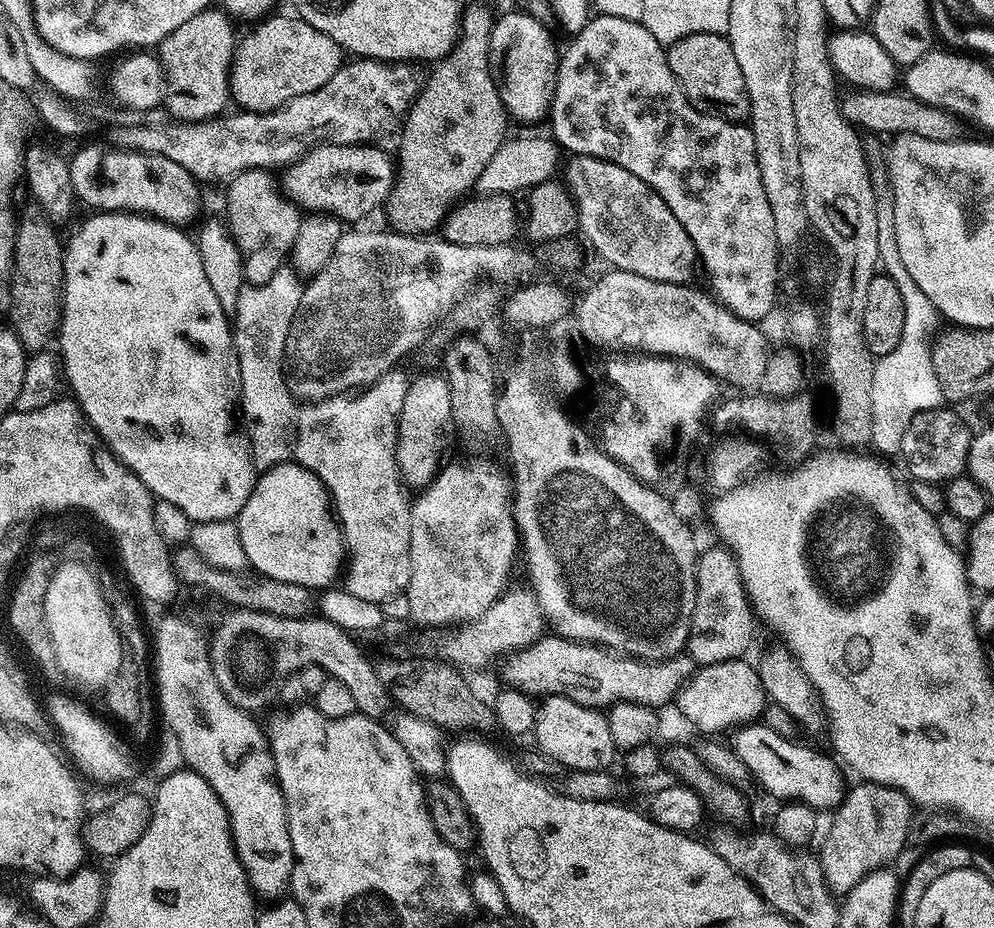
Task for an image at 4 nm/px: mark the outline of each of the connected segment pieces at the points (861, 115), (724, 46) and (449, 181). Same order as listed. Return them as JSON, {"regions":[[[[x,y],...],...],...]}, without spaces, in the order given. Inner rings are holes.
{"regions":[[[[852,90],[849,93],[848,97],[845,95],[841,99],[840,109],[853,126],[865,133],[867,133],[866,131],[888,132],[887,134],[909,132],[910,134],[918,134],[922,138],[930,138],[934,142],[959,141],[961,139],[961,117],[956,116],[953,112],[947,112],[945,108],[930,106],[900,90],[891,92]]],[[[691,33],[668,46],[666,51],[668,71],[674,74],[678,86],[684,91],[684,97],[699,112],[733,122],[744,122],[749,119],[748,111],[752,103],[746,94],[746,78],[742,78],[742,69],[734,58],[734,50],[727,35]]],[[[469,3],[464,9],[464,17],[460,22],[460,38],[456,41],[456,45],[448,51],[440,60],[435,61],[431,65],[432,73],[428,76],[428,81],[424,84],[424,89],[415,93],[414,99],[411,101],[410,107],[403,117],[404,133],[400,136],[400,160],[398,156],[398,167],[394,172],[392,189],[386,201],[386,209],[388,208],[388,220],[391,231],[404,232],[408,236],[422,236],[432,234],[432,232],[441,227],[449,216],[449,211],[457,202],[463,201],[476,188],[478,178],[482,174],[482,170],[486,170],[486,162],[490,162],[490,158],[494,158],[494,150],[498,150],[498,146],[502,146],[506,137],[509,135],[508,124],[510,125],[510,117],[508,111],[504,109],[502,98],[496,89],[496,83],[492,77],[492,67],[490,66],[490,34],[494,23],[494,12],[491,12],[484,4]]]]}

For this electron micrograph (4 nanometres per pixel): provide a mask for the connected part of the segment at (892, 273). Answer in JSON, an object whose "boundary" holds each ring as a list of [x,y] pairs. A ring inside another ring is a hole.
{"boundary":[[[873,157],[869,161],[869,173],[874,192],[874,213],[877,221],[877,241],[879,265],[883,273],[890,277],[903,295],[902,336],[898,345],[889,354],[875,361],[872,378],[872,436],[871,447],[881,455],[897,455],[901,448],[902,434],[909,425],[910,418],[927,408],[939,408],[943,405],[943,392],[938,376],[934,373],[932,349],[932,326],[940,316],[936,308],[918,289],[914,278],[902,263],[898,251],[898,240],[895,237],[894,194],[889,182],[887,163]]]}

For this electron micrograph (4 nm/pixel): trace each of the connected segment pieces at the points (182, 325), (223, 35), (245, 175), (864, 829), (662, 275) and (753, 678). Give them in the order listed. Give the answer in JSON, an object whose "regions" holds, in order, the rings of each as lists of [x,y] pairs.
{"regions":[[[[97,211],[97,212],[96,212],[96,213],[95,213],[95,214],[92,214],[92,217],[90,217],[90,218],[89,218],[89,220],[88,220],[88,221],[86,221],[86,222],[85,222],[85,224],[84,224],[84,225],[82,225],[82,226],[81,226],[81,228],[80,228],[80,230],[79,230],[79,231],[78,231],[78,232],[77,232],[77,233],[76,233],[76,234],[75,234],[75,236],[74,236],[74,239],[72,239],[72,240],[71,240],[71,242],[70,242],[70,244],[69,244],[69,242],[68,242],[68,243],[67,243],[67,246],[66,246],[66,247],[65,247],[65,248],[64,248],[64,249],[63,249],[63,255],[64,255],[64,289],[63,289],[63,316],[62,316],[62,318],[61,318],[61,320],[60,320],[60,329],[59,329],[59,333],[58,333],[58,344],[59,344],[59,342],[60,342],[60,348],[59,348],[59,347],[58,347],[58,352],[59,352],[59,355],[60,355],[60,356],[61,356],[61,357],[62,357],[62,366],[63,366],[63,369],[64,369],[64,373],[65,373],[65,379],[66,379],[66,382],[67,382],[67,385],[68,385],[68,386],[69,386],[69,387],[70,387],[70,388],[71,388],[71,386],[72,386],[72,392],[73,392],[73,393],[72,393],[72,392],[71,392],[71,395],[72,395],[72,396],[73,396],[73,397],[74,397],[74,399],[75,399],[75,401],[76,401],[76,403],[77,403],[77,404],[79,404],[79,406],[80,406],[80,408],[81,408],[81,410],[82,410],[82,411],[83,411],[83,412],[84,412],[84,416],[85,416],[85,417],[87,417],[87,419],[88,419],[88,421],[89,421],[89,422],[90,422],[90,423],[92,423],[92,428],[93,428],[93,430],[94,430],[94,431],[95,431],[95,432],[96,432],[96,433],[98,433],[98,435],[99,435],[99,436],[100,436],[100,438],[101,438],[101,440],[103,440],[103,441],[104,441],[104,443],[105,443],[105,444],[107,444],[107,445],[108,445],[108,448],[109,448],[109,450],[111,450],[111,451],[112,451],[112,453],[114,453],[114,454],[115,454],[115,455],[116,455],[116,456],[117,456],[117,457],[118,457],[118,458],[119,458],[119,459],[120,459],[120,460],[121,460],[121,462],[122,462],[122,463],[124,463],[124,465],[126,465],[126,467],[127,467],[127,468],[128,468],[128,469],[130,469],[130,471],[132,471],[132,472],[133,472],[133,473],[134,473],[134,475],[136,475],[136,477],[137,477],[137,478],[138,478],[138,479],[139,479],[139,480],[141,480],[141,481],[142,481],[142,483],[143,483],[143,484],[144,484],[144,485],[145,485],[145,486],[147,486],[147,487],[148,487],[148,489],[150,489],[150,490],[151,490],[151,491],[152,491],[152,495],[153,495],[153,497],[155,497],[155,499],[156,499],[156,500],[165,500],[165,501],[166,501],[166,502],[174,502],[174,506],[178,506],[178,510],[182,510],[182,511],[183,511],[183,512],[184,512],[184,513],[185,513],[185,514],[187,514],[187,515],[188,515],[188,516],[189,516],[189,517],[190,517],[190,518],[191,518],[191,519],[192,519],[192,521],[194,521],[194,522],[199,522],[199,521],[202,521],[202,520],[231,520],[231,521],[235,521],[235,519],[236,519],[236,517],[237,517],[237,516],[239,516],[239,515],[240,515],[240,511],[241,511],[241,510],[242,510],[242,506],[246,506],[246,498],[250,498],[250,494],[251,494],[251,493],[252,493],[252,488],[253,488],[253,487],[254,487],[254,485],[255,485],[255,484],[256,484],[256,477],[257,477],[257,475],[258,475],[258,469],[257,469],[257,468],[255,468],[255,466],[253,466],[253,465],[252,465],[252,452],[251,452],[251,451],[250,451],[250,449],[248,449],[248,433],[247,433],[247,432],[245,432],[245,431],[244,431],[244,429],[243,429],[243,427],[241,427],[241,425],[240,425],[240,424],[239,424],[239,423],[238,423],[238,416],[237,416],[237,412],[238,412],[238,405],[239,405],[239,402],[240,402],[240,355],[239,355],[239,354],[237,354],[237,352],[236,352],[236,346],[235,346],[235,343],[234,343],[234,332],[233,332],[233,329],[232,329],[232,328],[231,328],[231,327],[230,327],[230,318],[229,318],[229,316],[228,316],[228,315],[227,315],[227,314],[225,314],[225,313],[224,313],[224,311],[223,311],[223,310],[222,310],[222,306],[221,306],[221,305],[220,305],[220,303],[219,303],[219,302],[218,302],[218,298],[217,298],[217,297],[216,297],[216,296],[215,296],[215,295],[214,295],[214,290],[213,290],[213,289],[212,289],[212,288],[211,288],[211,286],[210,286],[210,282],[206,282],[206,273],[205,273],[205,272],[203,272],[203,271],[202,271],[202,258],[201,258],[201,257],[200,257],[200,255],[199,255],[199,254],[198,254],[198,250],[197,250],[197,249],[196,249],[196,241],[195,241],[195,239],[193,239],[193,237],[192,237],[192,236],[191,236],[191,235],[190,235],[190,236],[189,236],[189,237],[188,237],[188,236],[187,236],[187,234],[186,234],[186,233],[184,233],[184,232],[187,232],[187,231],[184,231],[184,230],[181,230],[181,229],[180,229],[180,228],[179,228],[179,227],[176,227],[176,226],[173,226],[173,225],[171,225],[171,224],[165,224],[165,223],[164,223],[164,221],[162,221],[162,220],[154,220],[154,219],[151,219],[151,218],[149,218],[149,217],[147,217],[147,216],[141,216],[141,215],[139,215],[139,214],[133,214],[133,213],[131,213],[131,212],[101,212],[101,211]]],[[[205,10],[182,22],[174,34],[158,45],[158,59],[164,71],[166,89],[163,107],[173,121],[195,122],[211,120],[223,113],[230,104],[228,74],[232,70],[232,54],[238,43],[237,33],[232,33],[233,21],[223,11]]],[[[252,169],[239,172],[226,184],[228,201],[224,204],[223,215],[226,217],[229,234],[234,238],[238,250],[244,253],[244,278],[252,286],[270,282],[277,270],[285,267],[294,246],[294,238],[298,238],[298,226],[302,219],[301,209],[284,195],[278,187],[277,177],[275,180],[272,176],[275,175],[267,169]]],[[[856,782],[844,793],[844,800],[831,813],[832,821],[828,824],[828,833],[824,836],[824,845],[818,851],[820,870],[824,875],[824,881],[833,893],[847,894],[851,888],[858,886],[862,878],[866,878],[871,872],[881,871],[900,851],[904,844],[909,843],[908,829],[913,827],[912,811],[914,805],[904,792],[894,790],[890,786],[881,784],[869,784]]],[[[593,156],[571,157],[566,170],[566,187],[572,194],[578,210],[580,226],[579,235],[584,235],[592,243],[592,248],[613,269],[622,272],[633,272],[642,274],[642,278],[650,278],[658,282],[670,282],[671,284],[688,284],[691,276],[698,272],[698,257],[694,242],[690,242],[690,234],[670,214],[666,202],[654,189],[642,178],[634,178],[630,170],[625,170],[616,163],[608,160],[594,158]]],[[[741,658],[703,665],[676,697],[674,703],[682,710],[682,714],[686,714],[686,718],[690,718],[690,722],[694,722],[697,733],[724,732],[727,728],[736,730],[763,717],[766,697],[760,673],[746,661]]]]}

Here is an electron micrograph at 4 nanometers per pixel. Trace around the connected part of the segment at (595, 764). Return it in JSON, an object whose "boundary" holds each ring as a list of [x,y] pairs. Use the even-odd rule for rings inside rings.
{"boundary":[[[565,696],[547,697],[537,707],[534,741],[541,753],[574,770],[608,770],[618,749],[610,738],[610,722],[603,711],[587,708]]]}

